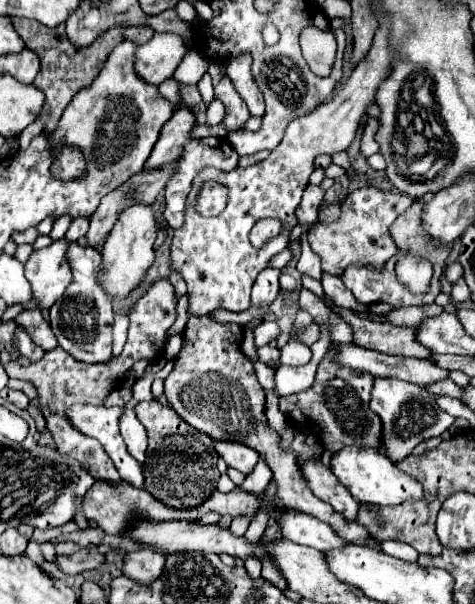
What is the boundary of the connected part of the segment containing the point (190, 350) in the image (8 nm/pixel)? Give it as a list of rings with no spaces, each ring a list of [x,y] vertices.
[[[188,317],[186,329],[182,333],[184,343],[176,357],[174,371],[164,381],[164,395],[170,407],[184,419],[190,427],[206,433],[214,441],[238,441],[246,447],[258,451],[266,465],[274,473],[276,495],[286,507],[294,507],[304,511],[328,525],[350,543],[364,543],[368,539],[368,531],[354,523],[346,523],[342,515],[338,515],[328,503],[320,501],[304,483],[302,471],[298,467],[296,455],[290,449],[280,447],[280,435],[268,427],[268,419],[264,415],[266,395],[262,385],[256,379],[252,363],[240,351],[240,325],[220,325],[206,317]]]

